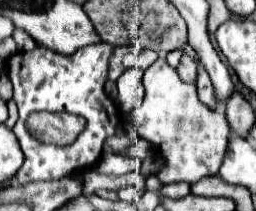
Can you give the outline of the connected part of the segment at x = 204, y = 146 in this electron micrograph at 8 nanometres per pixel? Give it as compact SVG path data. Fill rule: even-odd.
M163 57L145 69L143 83L145 99L131 115L139 135L151 141L163 159L157 179L161 183L195 183L203 177L209 177L211 173L217 173L227 151L229 137L229 125L223 107L219 111L211 111L207 105L203 105L197 97L197 87L193 83L183 83L177 71L167 65Z

